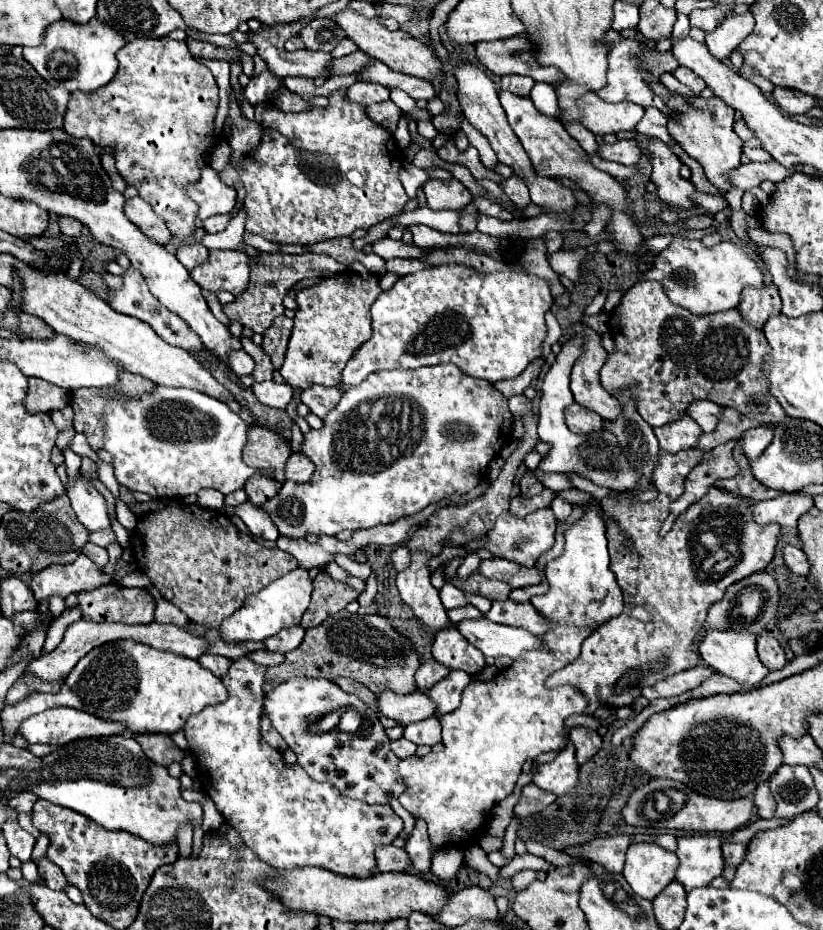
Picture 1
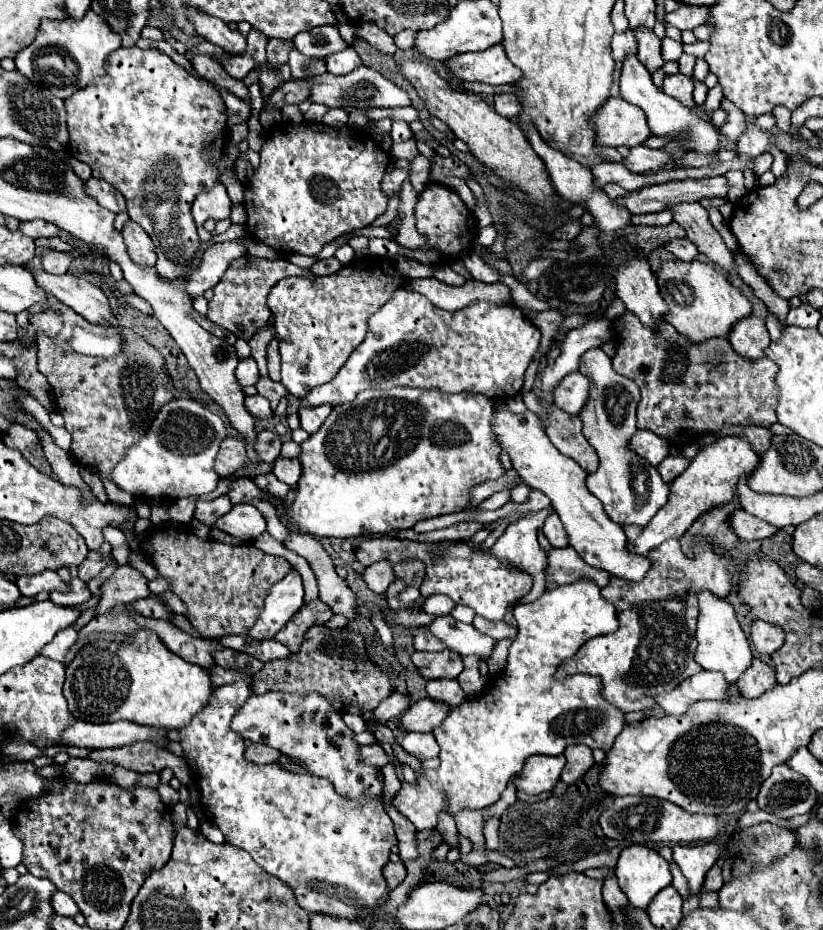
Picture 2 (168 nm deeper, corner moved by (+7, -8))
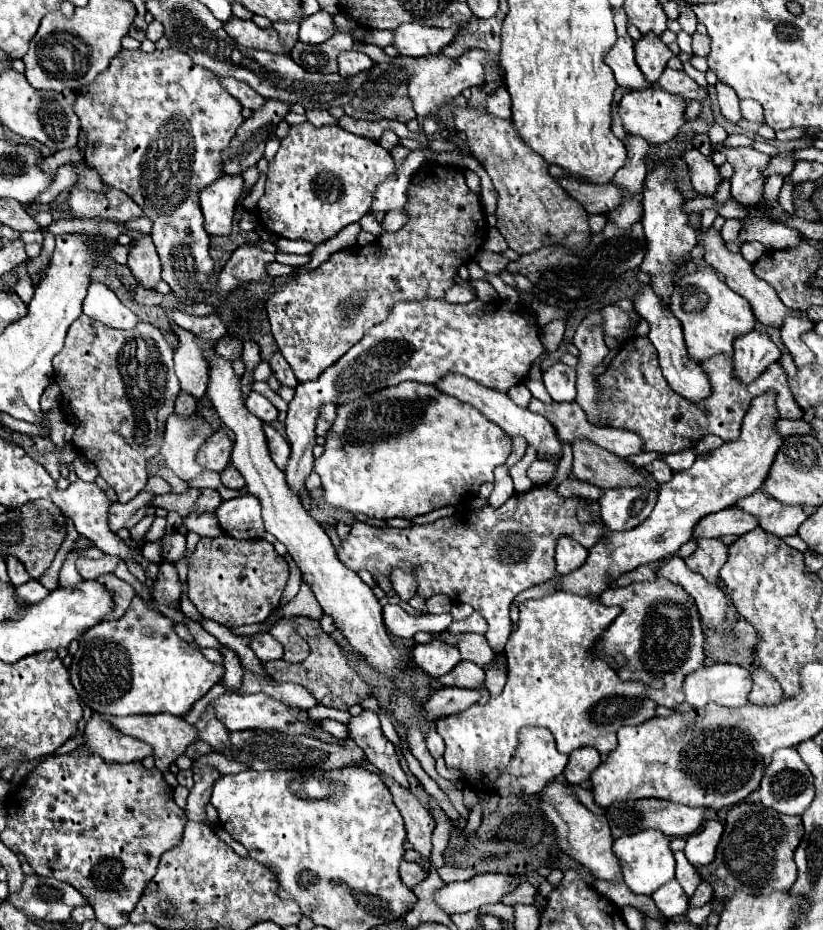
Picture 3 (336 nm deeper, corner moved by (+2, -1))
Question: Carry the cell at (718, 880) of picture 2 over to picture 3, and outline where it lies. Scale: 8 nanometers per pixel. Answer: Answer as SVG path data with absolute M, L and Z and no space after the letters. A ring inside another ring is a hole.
M702 881L696 889L696 893L690 897L690 907L702 907L702 905L710 903L710 899L712 899L712 885Z

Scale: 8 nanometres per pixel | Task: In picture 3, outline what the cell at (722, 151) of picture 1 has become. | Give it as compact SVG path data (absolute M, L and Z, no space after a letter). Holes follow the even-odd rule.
M614 9L614 25L616 25L616 43L614 47L610 47L610 51L606 53L606 65L612 67L614 79L618 81L618 85L622 87L630 87L630 89L648 89L650 83L646 83L644 75L640 73L636 61L634 61L634 41L626 31L628 19L624 9Z

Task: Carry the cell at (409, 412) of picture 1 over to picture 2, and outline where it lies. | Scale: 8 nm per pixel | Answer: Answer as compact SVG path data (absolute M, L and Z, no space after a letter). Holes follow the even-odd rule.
M397 386L389 390L363 390L357 394L357 398L349 404L335 406L327 420L321 424L319 432L311 434L303 444L301 444L301 454L297 456L303 474L297 482L295 498L291 506L287 506L287 528L291 532L301 532L301 534L311 534L313 538L359 538L359 536L375 536L375 534L389 534L391 530L405 530L413 528L419 520L441 516L441 514L451 514L465 510L469 500L471 500L471 488L485 482L485 480L497 480L501 478L507 470L499 462L499 452L501 444L497 442L497 436L493 434L493 400L485 398L481 394L473 392L459 392L459 394L445 394L441 390L425 390L425 388L407 388L407 386Z

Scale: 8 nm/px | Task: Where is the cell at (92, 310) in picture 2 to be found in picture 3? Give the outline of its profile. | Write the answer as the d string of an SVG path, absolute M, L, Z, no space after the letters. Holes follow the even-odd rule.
M96 281L90 283L82 309L88 317L112 329L134 329L138 325L138 317L106 285Z

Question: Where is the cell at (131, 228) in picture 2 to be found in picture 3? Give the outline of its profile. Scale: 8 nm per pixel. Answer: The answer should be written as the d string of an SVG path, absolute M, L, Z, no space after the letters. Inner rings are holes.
M148 235L134 241L134 247L128 255L128 267L144 289L156 289L160 283L160 259Z

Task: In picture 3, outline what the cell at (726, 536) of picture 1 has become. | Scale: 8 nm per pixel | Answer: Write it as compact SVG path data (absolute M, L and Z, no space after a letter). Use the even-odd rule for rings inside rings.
M654 579L652 583L630 583L628 587L610 587L608 591L604 591L600 595L604 605L620 605L624 607L622 613L614 619L614 623L606 629L606 633L602 635L602 641L598 643L598 655L604 659L612 659L614 653L622 653L628 663L626 667L622 667L618 671L618 675L622 679L630 679L630 681L652 681L654 677L662 679L666 685L658 691L648 691L648 697L652 701L656 701L658 705L666 705L666 707L676 707L680 705L682 699L682 683L686 679L686 675L694 673L696 669L702 667L704 663L704 655L702 655L702 629L700 629L700 615L696 609L694 599L678 585L674 585L668 579Z

